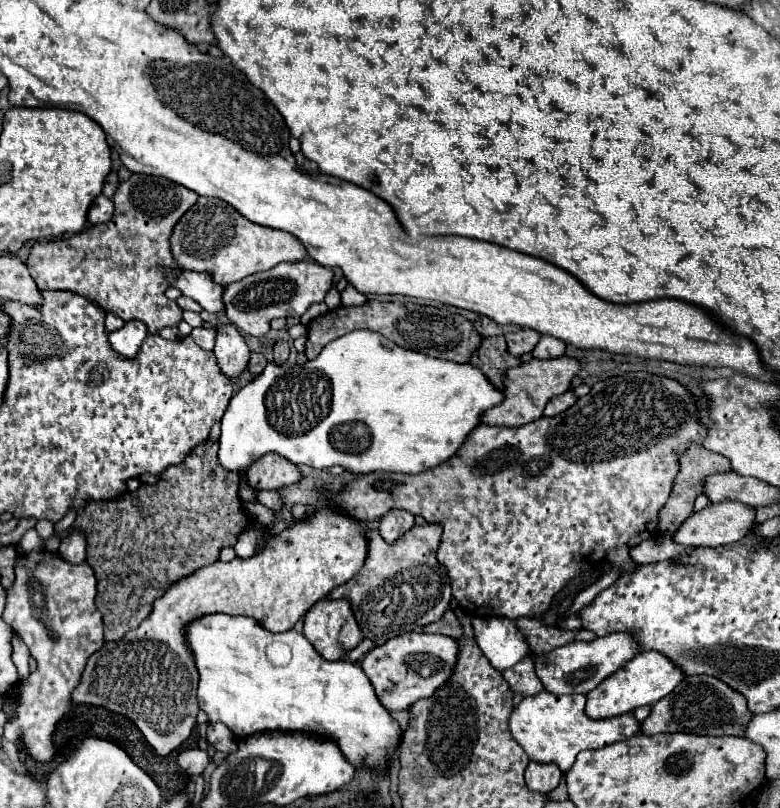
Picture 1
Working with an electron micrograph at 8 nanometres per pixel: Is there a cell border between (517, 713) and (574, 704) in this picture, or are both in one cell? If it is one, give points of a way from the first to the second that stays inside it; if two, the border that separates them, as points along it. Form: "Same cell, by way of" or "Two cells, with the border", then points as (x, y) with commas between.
Same cell, by way of (573, 712)

